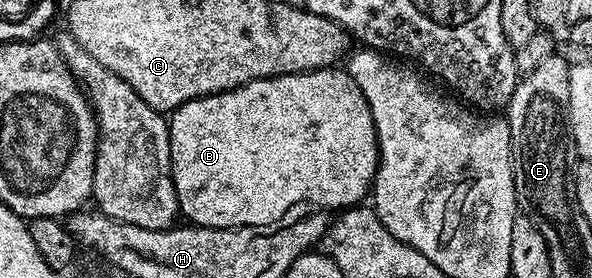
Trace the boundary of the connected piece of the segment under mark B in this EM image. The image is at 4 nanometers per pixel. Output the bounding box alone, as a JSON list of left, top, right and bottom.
[168,66,379,228]

